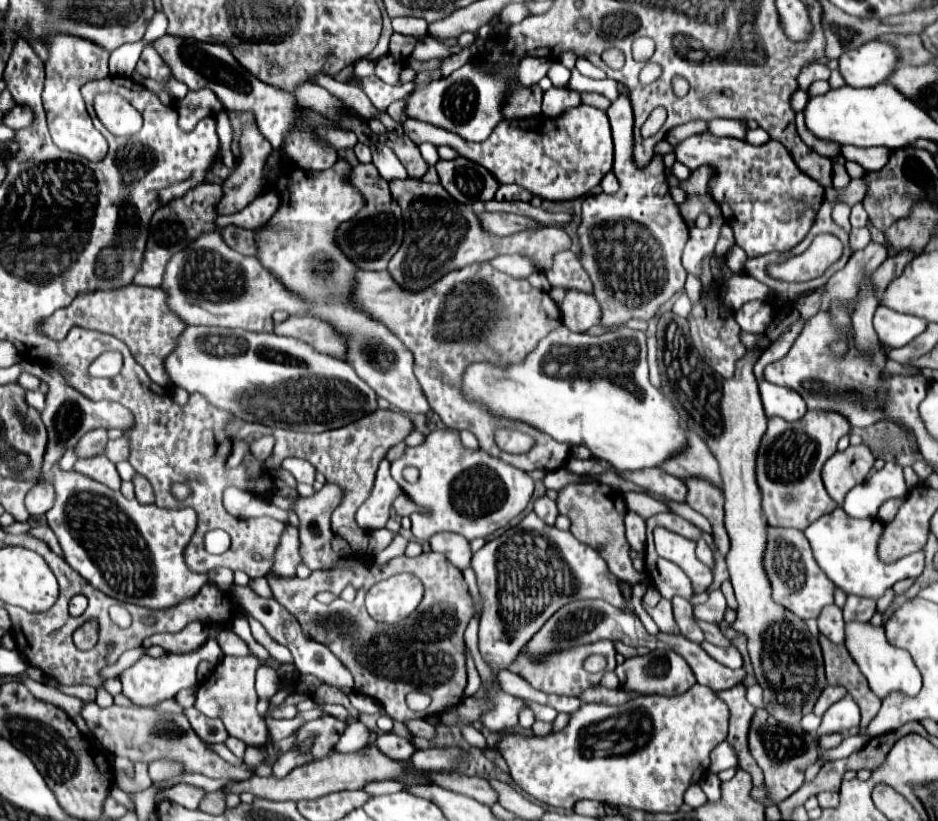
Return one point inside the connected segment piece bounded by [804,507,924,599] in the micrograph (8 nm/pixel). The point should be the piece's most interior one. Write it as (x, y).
(846, 549)

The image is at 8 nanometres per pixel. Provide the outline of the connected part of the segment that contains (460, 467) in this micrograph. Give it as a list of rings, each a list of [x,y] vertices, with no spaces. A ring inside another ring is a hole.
[[[452,429],[432,431],[422,445],[408,447],[406,453],[392,463],[392,477],[410,501],[430,509],[430,515],[410,515],[412,533],[418,541],[426,541],[440,531],[460,533],[468,541],[488,537],[520,515],[534,491],[534,481],[526,471],[512,467],[500,457],[492,457],[482,449],[464,447],[460,443],[460,433]],[[408,465],[420,471],[416,483],[408,483],[402,477],[402,471]]]

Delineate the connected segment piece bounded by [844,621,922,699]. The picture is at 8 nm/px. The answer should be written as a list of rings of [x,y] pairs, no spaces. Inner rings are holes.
[[[848,621],[846,623],[846,639],[844,639],[846,649],[850,651],[852,659],[858,663],[862,673],[866,675],[870,689],[884,699],[890,691],[904,691],[906,695],[916,695],[920,691],[920,673],[916,671],[916,665],[912,663],[912,657],[904,649],[892,647],[884,639],[884,627],[874,627],[870,621]]]

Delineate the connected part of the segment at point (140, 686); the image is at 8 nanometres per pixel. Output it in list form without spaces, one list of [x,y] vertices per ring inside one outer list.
[[[210,629],[210,639],[208,639],[208,643],[204,643],[204,647],[200,647],[200,651],[194,651],[194,653],[188,653],[188,655],[166,653],[160,659],[142,655],[132,667],[128,667],[120,675],[120,681],[122,681],[122,687],[124,687],[122,693],[134,705],[140,705],[140,707],[158,705],[158,703],[162,703],[166,699],[172,699],[180,689],[188,689],[188,687],[196,685],[196,667],[198,667],[198,663],[202,659],[214,659],[214,665],[222,659],[222,651],[220,651],[220,647],[216,643],[216,629]]]

